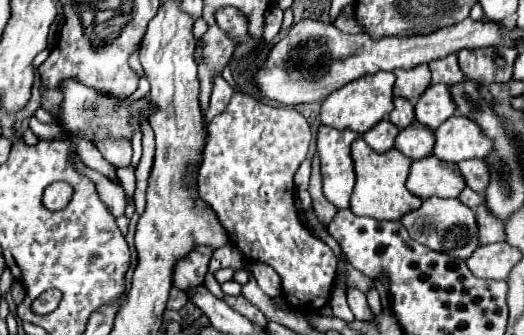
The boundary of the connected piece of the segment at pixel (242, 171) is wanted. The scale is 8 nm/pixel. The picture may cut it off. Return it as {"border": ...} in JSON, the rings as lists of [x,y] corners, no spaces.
{"border":[[[235,94],[223,114],[207,124],[207,148],[199,168],[199,194],[213,208],[219,222],[227,230],[231,242],[243,252],[247,260],[263,262],[281,276],[285,300],[299,312],[313,312],[329,304],[335,280],[335,256],[315,238],[295,214],[295,184],[293,174],[305,160],[311,142],[307,120],[293,108],[269,106],[251,96]]]}

